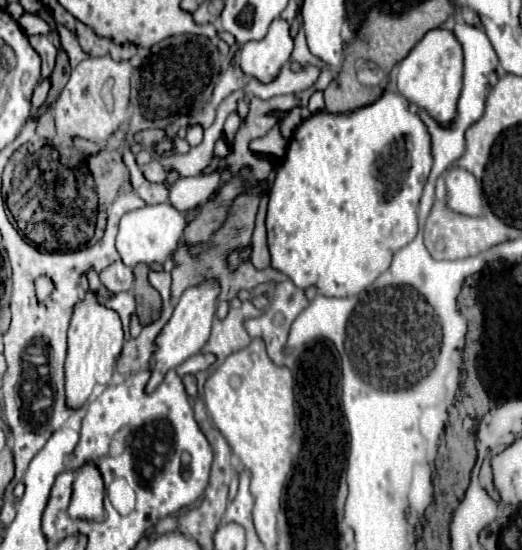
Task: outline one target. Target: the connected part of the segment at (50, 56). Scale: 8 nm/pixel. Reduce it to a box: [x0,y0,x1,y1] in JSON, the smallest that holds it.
[30,34,58,80]

